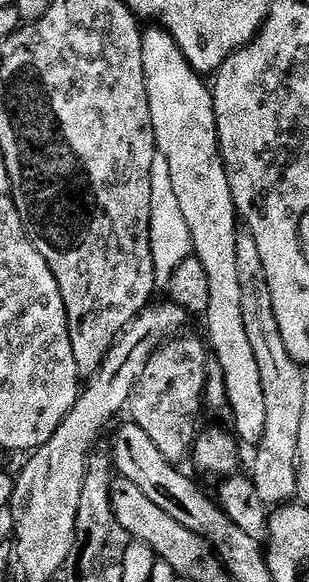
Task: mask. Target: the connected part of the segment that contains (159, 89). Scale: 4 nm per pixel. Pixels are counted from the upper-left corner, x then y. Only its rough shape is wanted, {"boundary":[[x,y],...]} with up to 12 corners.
{"boundary":[[142,34],[156,150],[210,280],[206,343],[241,444],[266,433],[212,92]]}

